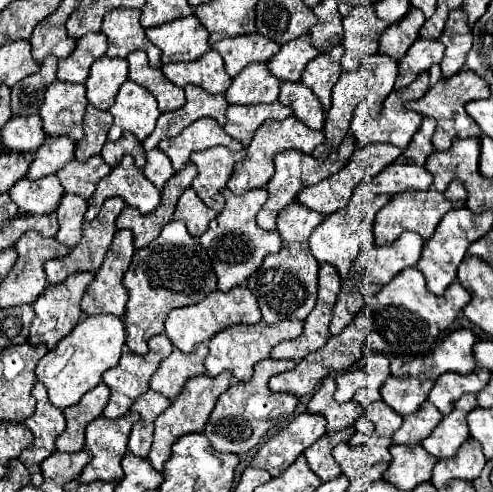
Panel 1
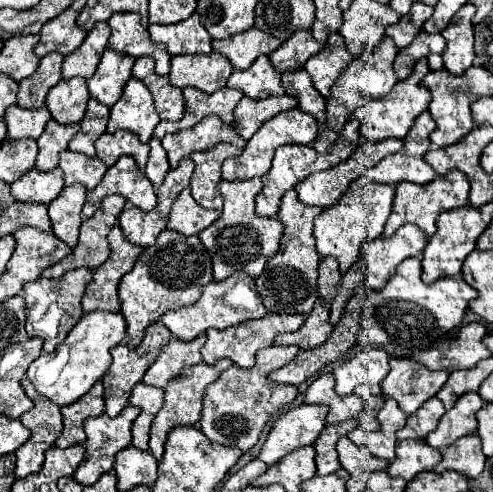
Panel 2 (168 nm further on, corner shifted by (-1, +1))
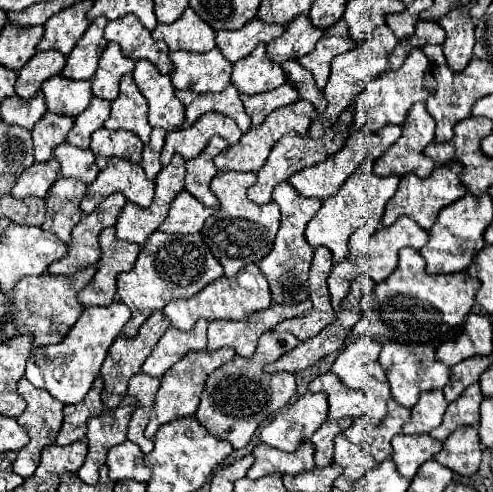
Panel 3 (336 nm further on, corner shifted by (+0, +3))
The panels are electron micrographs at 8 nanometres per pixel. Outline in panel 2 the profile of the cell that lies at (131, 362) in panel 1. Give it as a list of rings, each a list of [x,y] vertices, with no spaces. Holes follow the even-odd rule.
[[[155,322],[155,324],[147,326],[145,338],[143,338],[143,342],[135,350],[129,350],[123,344],[113,348],[113,364],[111,364],[111,368],[103,376],[103,386],[105,386],[103,398],[105,398],[105,414],[107,416],[117,416],[129,404],[129,394],[131,394],[133,386],[143,380],[143,374],[157,360],[157,354],[169,342],[169,338],[171,338],[171,332],[161,322]]]

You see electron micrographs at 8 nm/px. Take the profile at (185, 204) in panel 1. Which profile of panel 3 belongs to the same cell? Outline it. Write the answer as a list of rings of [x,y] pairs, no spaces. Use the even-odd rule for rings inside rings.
[[[182,190],[170,204],[168,218],[160,224],[160,230],[168,234],[194,234],[200,232],[206,218],[214,214],[214,208],[206,208],[192,194]]]

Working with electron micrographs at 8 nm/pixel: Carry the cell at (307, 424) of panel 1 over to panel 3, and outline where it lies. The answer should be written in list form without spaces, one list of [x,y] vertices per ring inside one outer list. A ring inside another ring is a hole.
[[[306,392],[292,406],[278,412],[278,416],[262,430],[260,440],[284,452],[294,452],[302,442],[328,418],[328,396],[322,392]]]

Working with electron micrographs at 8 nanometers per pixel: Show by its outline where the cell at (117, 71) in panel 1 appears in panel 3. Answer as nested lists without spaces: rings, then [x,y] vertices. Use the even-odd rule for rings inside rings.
[[[110,42],[106,46],[106,50],[102,52],[102,56],[100,56],[98,70],[92,76],[92,92],[94,92],[94,96],[104,98],[104,100],[110,100],[110,102],[116,100],[114,96],[118,94],[120,78],[124,74],[132,72],[134,70],[134,64],[136,62],[132,58],[122,56],[118,44]]]

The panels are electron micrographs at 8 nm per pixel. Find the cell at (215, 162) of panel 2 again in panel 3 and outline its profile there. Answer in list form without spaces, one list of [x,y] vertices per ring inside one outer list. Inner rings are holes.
[[[212,136],[208,146],[196,156],[196,160],[186,162],[186,190],[198,198],[204,206],[218,206],[216,196],[210,192],[210,182],[218,174],[214,166],[214,156],[218,156],[228,142],[220,136]]]

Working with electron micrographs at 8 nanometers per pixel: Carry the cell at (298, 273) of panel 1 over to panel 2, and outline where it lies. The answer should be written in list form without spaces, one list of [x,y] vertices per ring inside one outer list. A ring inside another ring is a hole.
[[[289,190],[281,198],[281,206],[277,212],[279,222],[285,226],[281,238],[281,250],[269,258],[263,274],[255,280],[267,312],[309,314],[313,310],[313,302],[317,296],[317,268],[319,268],[319,254],[313,242],[313,220],[321,212],[323,208],[303,204],[297,198],[295,190]]]

